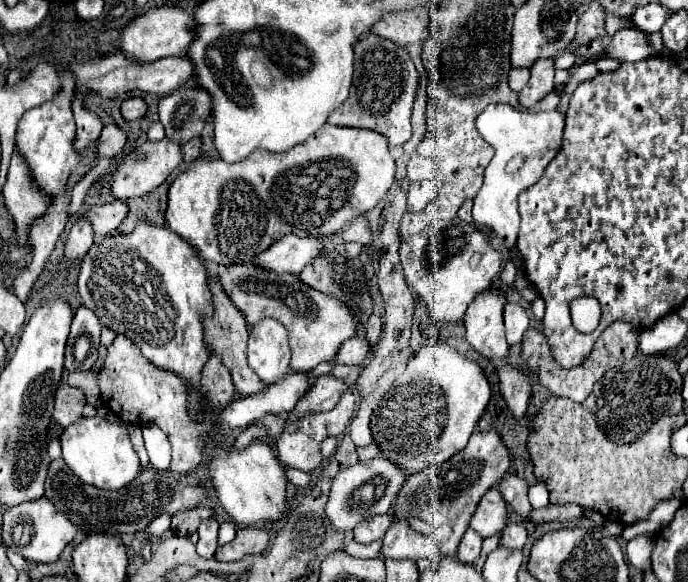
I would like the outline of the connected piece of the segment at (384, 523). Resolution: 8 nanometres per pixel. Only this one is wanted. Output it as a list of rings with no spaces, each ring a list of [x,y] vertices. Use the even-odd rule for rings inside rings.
[[[387,514],[371,516],[371,518],[367,518],[367,520],[363,520],[361,524],[355,526],[353,540],[361,542],[361,544],[371,544],[373,540],[383,538],[383,534],[387,532],[389,526],[391,526],[391,518]]]

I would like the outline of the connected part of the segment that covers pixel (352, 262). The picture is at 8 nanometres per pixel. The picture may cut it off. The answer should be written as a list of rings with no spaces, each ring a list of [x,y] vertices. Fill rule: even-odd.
[[[327,250],[327,252],[323,252],[323,258],[317,258],[311,264],[307,264],[307,268],[299,274],[299,278],[307,286],[311,286],[319,292],[325,292],[327,296],[333,296],[341,304],[351,308],[351,314],[357,320],[357,338],[361,338],[361,340],[367,338],[367,322],[369,322],[369,316],[373,314],[373,300],[371,300],[371,292],[367,286],[363,266],[357,258],[349,258],[345,252],[337,252],[337,250],[329,252]]]

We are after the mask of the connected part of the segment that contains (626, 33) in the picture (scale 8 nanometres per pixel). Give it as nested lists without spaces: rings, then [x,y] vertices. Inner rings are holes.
[[[623,28],[613,36],[603,56],[617,62],[635,62],[651,54],[653,50],[647,44],[647,36],[643,36],[643,32],[635,32],[635,28]]]

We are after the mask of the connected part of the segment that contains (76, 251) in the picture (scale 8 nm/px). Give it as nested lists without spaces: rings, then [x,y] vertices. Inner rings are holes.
[[[79,218],[69,230],[69,236],[67,236],[67,242],[65,242],[65,258],[67,260],[83,258],[87,254],[87,250],[91,248],[91,244],[93,244],[91,226],[87,224],[87,220]]]

